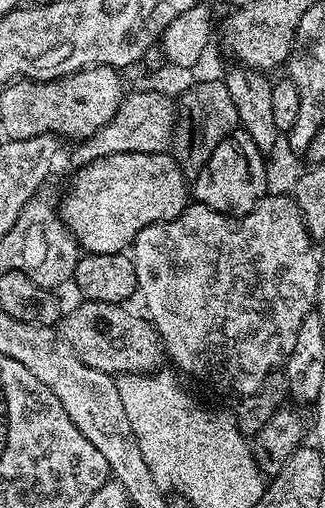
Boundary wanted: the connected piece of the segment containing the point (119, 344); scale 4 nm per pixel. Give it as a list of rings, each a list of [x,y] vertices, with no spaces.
[[[96,301],[78,302],[76,309],[62,314],[57,332],[89,367],[112,375],[120,373],[153,373],[164,364],[165,350],[159,340],[159,333],[146,316],[138,317],[127,310],[126,304],[97,303]]]

